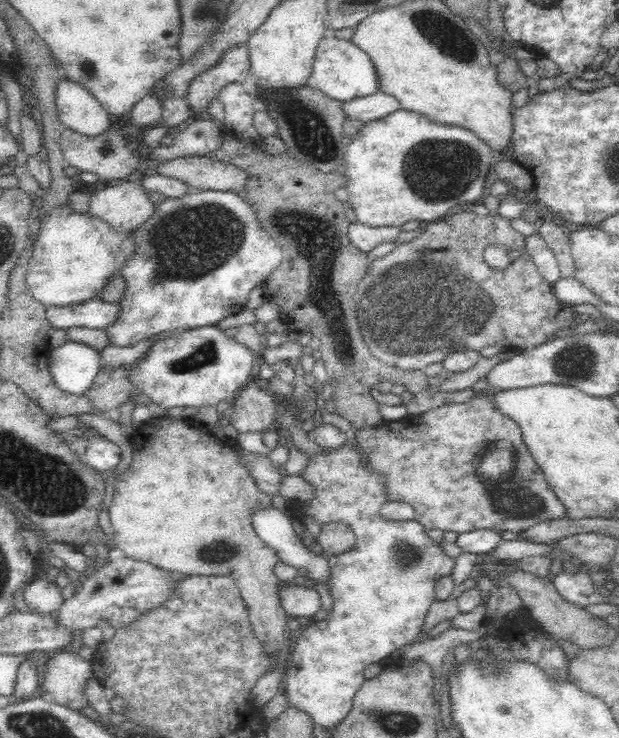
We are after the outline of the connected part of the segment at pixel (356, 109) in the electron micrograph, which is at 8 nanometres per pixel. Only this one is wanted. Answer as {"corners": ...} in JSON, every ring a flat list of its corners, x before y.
{"corners":[[380,90,365,97,356,97,354,100,343,102,341,107,348,119,361,120,364,123,400,109,396,98]]}

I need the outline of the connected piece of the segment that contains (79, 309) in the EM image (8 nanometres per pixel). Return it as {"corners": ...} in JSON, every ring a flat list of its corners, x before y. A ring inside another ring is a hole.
{"corners":[[92,299,75,305,47,306,45,313,51,328,84,326,103,329,116,320,119,306,100,299]]}

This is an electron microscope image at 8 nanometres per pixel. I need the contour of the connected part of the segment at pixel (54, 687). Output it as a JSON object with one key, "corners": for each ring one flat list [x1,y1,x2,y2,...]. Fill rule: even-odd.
{"corners":[[60,652,60,654,54,654,48,662,46,662,46,673,44,678,41,678,41,686,43,686,42,692,54,702,67,706,72,710,79,710,85,707,87,700,83,695,83,686,89,678,94,677,91,667,91,661,82,659,78,652]]}

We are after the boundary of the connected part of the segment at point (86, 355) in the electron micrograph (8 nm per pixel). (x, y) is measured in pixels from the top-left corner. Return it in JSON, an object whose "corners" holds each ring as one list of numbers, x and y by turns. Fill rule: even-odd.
{"corners":[[72,341,51,347,47,366,56,387,72,395,86,394,102,370,97,349]]}

